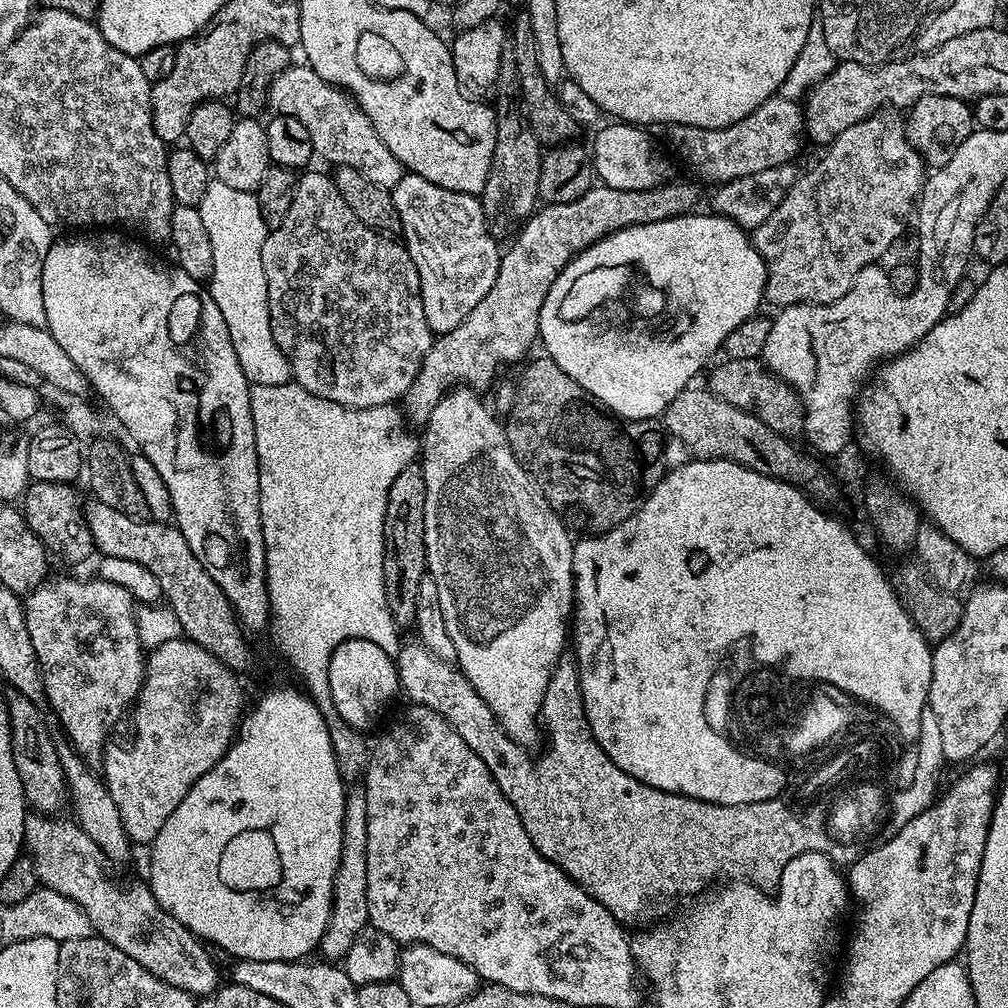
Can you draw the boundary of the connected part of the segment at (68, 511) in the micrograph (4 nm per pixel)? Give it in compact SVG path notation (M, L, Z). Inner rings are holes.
M32 480L22 497L22 515L28 523L28 529L40 537L40 543L49 553L57 552L72 564L94 556L90 526L84 517L84 504L74 489L72 484Z

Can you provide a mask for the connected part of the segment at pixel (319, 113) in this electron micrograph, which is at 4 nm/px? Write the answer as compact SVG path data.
M289 66L272 79L266 93L266 104L277 116L298 118L310 133L312 151L317 157L329 160L332 166L358 170L379 188L393 189L406 174L404 165L390 154L386 142L378 138L370 118L345 89L327 84L313 68Z

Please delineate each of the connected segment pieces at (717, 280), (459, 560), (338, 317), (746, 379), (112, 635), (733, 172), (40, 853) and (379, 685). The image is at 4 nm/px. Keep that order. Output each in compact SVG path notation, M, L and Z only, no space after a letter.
M689 214L686 216L675 216L669 220L662 222L650 222L646 226L630 226L623 228L617 232L611 232L607 238L600 240L596 244L592 244L588 248L583 248L578 255L576 255L571 262L569 262L564 269L558 274L558 278L554 278L554 282L550 286L550 290L546 294L546 298L542 302L542 310L540 311L540 331L538 333L539 343L544 343L547 359L553 360L555 364L562 370L566 370L566 374L570 374L570 378L574 378L574 382L578 382L578 386L585 388L589 394L592 395L593 400L599 402L607 411L611 412L613 416L620 420L656 420L663 417L664 411L670 406L670 402L674 402L674 398L683 390L693 383L692 380L700 372L700 367L711 358L715 352L719 353L724 346L724 340L736 329L737 323L741 320L749 320L752 316L757 315L761 311L760 304L764 300L764 287L766 286L766 266L764 259L758 254L758 250L752 244L749 233L732 220L727 220L725 216L718 216L715 214L707 214L708 216L696 216L697 214Z
M457 386L444 393L444 397L438 402L438 406L434 406L434 410L430 410L430 418L422 426L422 443L420 445L420 451L418 453L419 459L422 461L422 467L424 470L424 477L426 478L426 502L424 503L424 541L426 542L426 572L434 578L434 586L438 586L438 606L442 606L442 618L446 621L446 630L450 634L451 640L454 641L454 650L456 651L456 664L458 665L464 677L470 682L470 686L474 686L474 690L482 698L482 702L486 702L486 706L490 706L492 716L500 723L500 729L511 738L511 740L521 746L529 746L528 744L539 745L542 740L542 724L538 719L540 715L540 707L544 701L544 695L546 694L546 686L550 682L552 677L552 670L555 668L556 663L561 660L564 650L564 636L566 640L566 628L564 632L564 626L569 625L570 622L570 609L574 604L574 581L572 579L572 550L574 542L572 538L568 538L567 532L564 530L564 524L560 521L560 516L555 507L548 503L543 492L536 486L536 481L528 475L521 464L518 462L518 458L513 454L512 447L508 441L508 435L504 433L504 424L501 421L496 421L492 417L492 412L479 400L477 393L473 389L467 386Z
M307 172L303 173L305 176L301 175L297 179L294 202L290 202L290 210L286 210L286 218L282 218L279 226L269 231L266 242L262 246L262 266L266 270L270 306L270 330L274 334L274 342L278 342L278 346L290 362L292 380L301 384L306 390L310 390L310 394L318 398L338 402L347 408L373 408L399 401L410 390L434 339L434 333L430 330L426 322L426 314L422 310L418 270L403 243L396 241L395 244L391 235L378 232L363 224L358 218L354 218L354 210L350 210L350 206L346 206L346 198L338 194L335 179L331 175L323 176L320 172Z
M738 358L737 360L725 359L708 376L706 387L712 395L722 398L722 402L730 402L730 406L738 406L738 410L749 411L748 400L752 400L751 407L755 416L770 430L779 436L795 437L804 427L804 409L800 402L800 395L791 388L785 380L769 372L759 359Z
M54 576L27 593L23 601L26 629L41 670L47 707L52 707L57 722L64 727L78 755L88 762L99 761L109 743L108 731L123 718L127 708L129 711L135 705L136 695L144 685L146 649L138 638L137 613L132 612L134 601L122 586L99 578L79 580L76 576Z
M777 94L758 106L758 110L746 114L746 118L725 128L673 124L667 132L669 146L680 155L682 163L692 167L694 175L723 182L795 161L800 148L799 136L804 132L804 110L797 101Z
M44 814L27 815L24 822L24 845L25 851L35 866L37 881L43 887L56 890L58 894L74 901L90 918L95 935L110 942L112 946L117 946L118 950L129 955L155 977L162 978L168 985L186 990L194 998L211 996L220 986L220 976L207 952L207 950L209 951L207 945L195 936L188 927L178 922L168 911L162 910L147 883L134 882L129 888L120 888L118 883L104 873L104 866L107 867L108 864L106 857L96 842L88 838L77 823L69 822L68 824L60 821L60 818Z
M348 639L335 648L327 668L335 710L352 728L365 730L373 724L399 691L399 667L393 655L368 639Z

